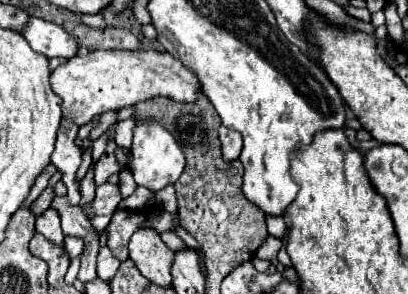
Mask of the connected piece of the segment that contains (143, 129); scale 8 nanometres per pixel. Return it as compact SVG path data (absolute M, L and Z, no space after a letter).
M137 122L131 152L133 152L133 160L129 164L129 170L135 176L135 182L139 186L145 186L145 188L153 190L153 192L161 190L167 184L173 184L181 176L181 172L185 168L185 156L183 156L181 148L179 148L177 140L165 128L161 128L155 122L147 122L147 124Z

